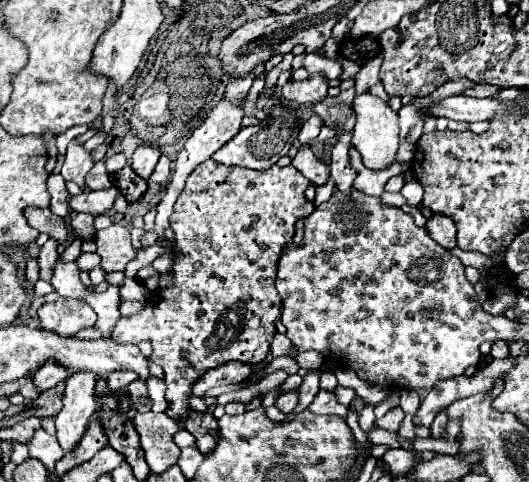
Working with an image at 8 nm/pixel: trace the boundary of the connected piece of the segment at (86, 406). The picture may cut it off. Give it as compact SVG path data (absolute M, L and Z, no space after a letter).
M88 371L72 373L66 379L66 391L64 391L64 399L62 399L64 407L56 415L56 437L58 437L58 443L64 449L64 453L72 453L78 447L80 439L86 433L90 417L96 413L96 381L98 381L98 377Z

